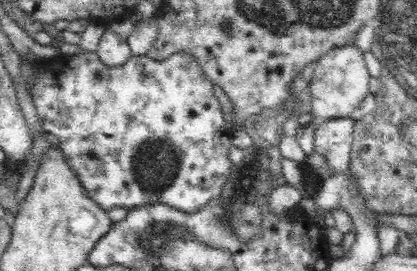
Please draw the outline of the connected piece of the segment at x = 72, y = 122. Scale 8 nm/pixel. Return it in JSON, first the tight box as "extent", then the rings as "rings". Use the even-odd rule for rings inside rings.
{"extent":[26,50,233,211],"rings":[[[84,50],[82,53],[72,55],[58,55],[54,58],[44,58],[32,61],[30,73],[26,73],[27,88],[35,105],[37,114],[36,122],[41,131],[52,133],[62,149],[70,156],[74,168],[78,170],[84,186],[88,192],[98,200],[98,203],[107,209],[120,205],[128,209],[136,208],[140,204],[166,202],[183,211],[198,211],[203,203],[210,201],[214,196],[222,192],[224,184],[228,181],[233,169],[233,161],[230,158],[232,145],[232,126],[224,119],[224,110],[218,97],[214,95],[214,82],[208,76],[208,72],[202,68],[200,58],[190,51],[175,51],[163,60],[157,60],[148,54],[130,56],[124,65],[111,66],[104,63],[97,54],[97,50]]]}

